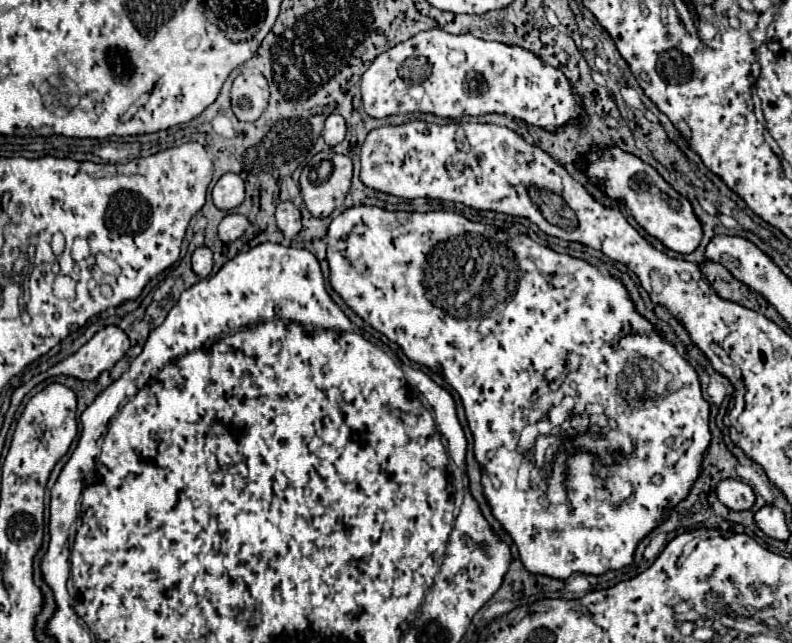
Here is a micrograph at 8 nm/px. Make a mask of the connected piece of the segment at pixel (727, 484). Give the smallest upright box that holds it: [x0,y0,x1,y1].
[718,479,756,511]

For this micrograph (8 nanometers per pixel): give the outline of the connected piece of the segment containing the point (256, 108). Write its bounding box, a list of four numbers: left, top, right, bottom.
[232,73,270,121]

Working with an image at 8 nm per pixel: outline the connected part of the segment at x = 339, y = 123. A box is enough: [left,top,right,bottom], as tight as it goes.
[324,113,346,145]

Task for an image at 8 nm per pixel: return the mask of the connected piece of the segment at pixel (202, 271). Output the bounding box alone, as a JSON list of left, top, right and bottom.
[192,247,214,277]

